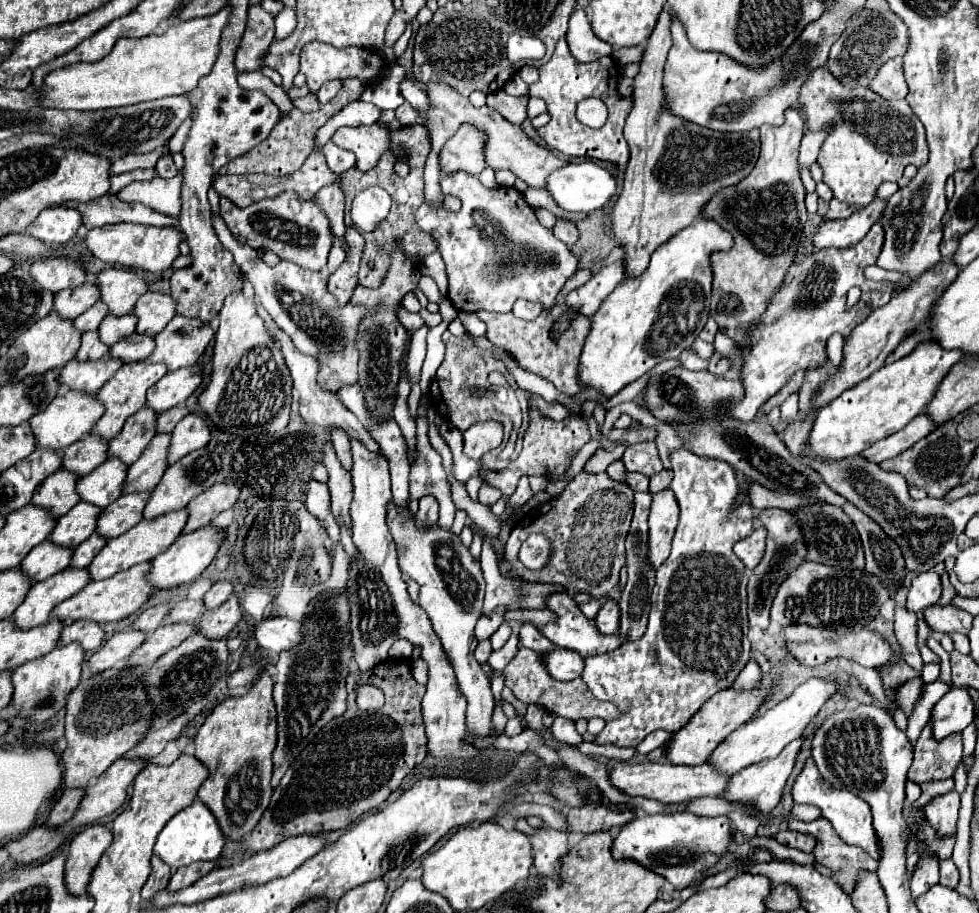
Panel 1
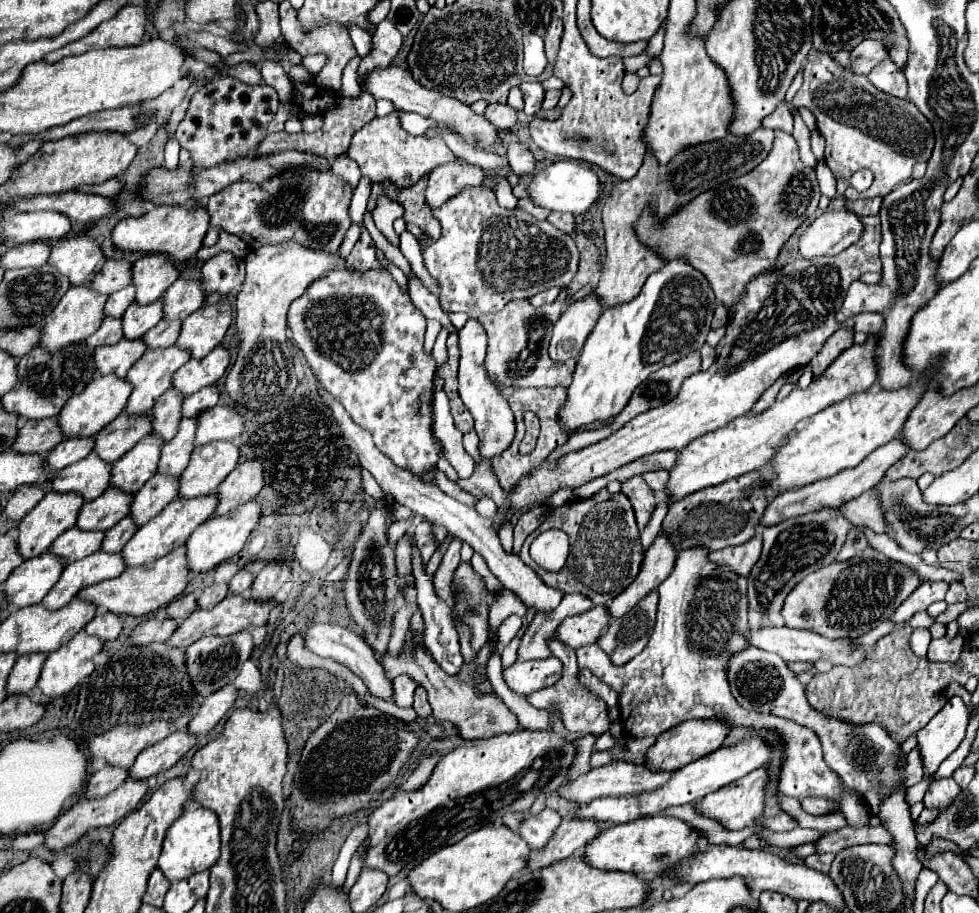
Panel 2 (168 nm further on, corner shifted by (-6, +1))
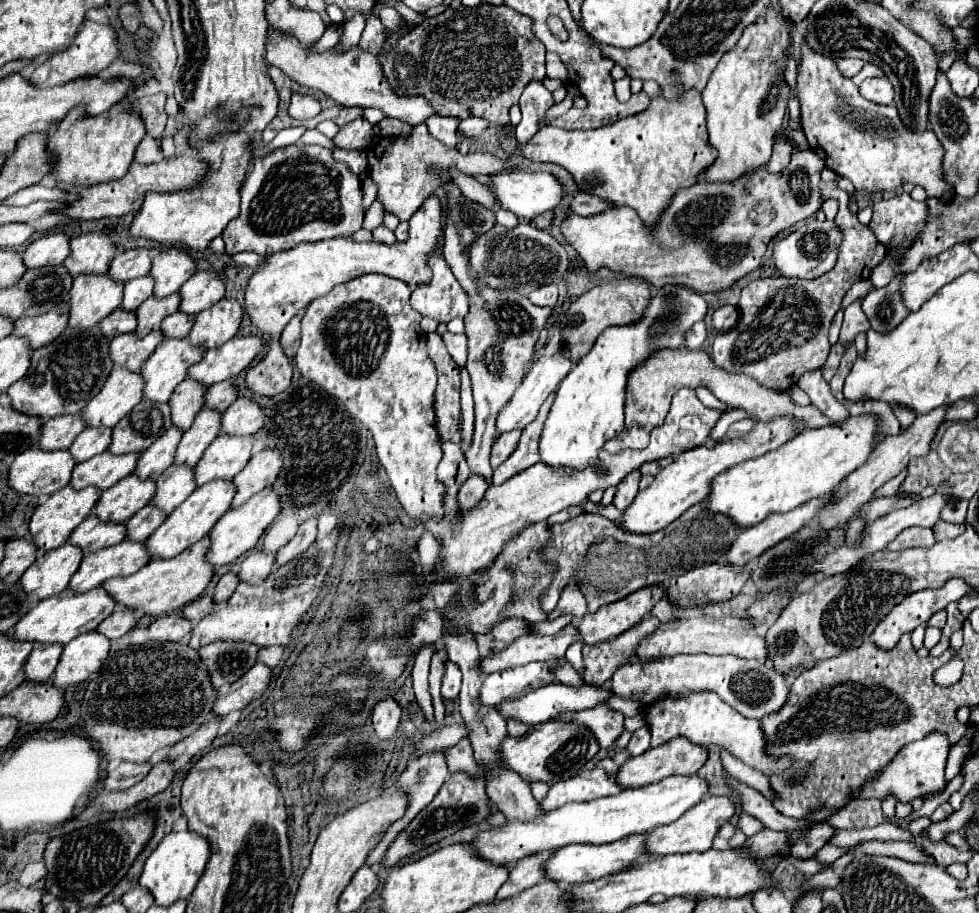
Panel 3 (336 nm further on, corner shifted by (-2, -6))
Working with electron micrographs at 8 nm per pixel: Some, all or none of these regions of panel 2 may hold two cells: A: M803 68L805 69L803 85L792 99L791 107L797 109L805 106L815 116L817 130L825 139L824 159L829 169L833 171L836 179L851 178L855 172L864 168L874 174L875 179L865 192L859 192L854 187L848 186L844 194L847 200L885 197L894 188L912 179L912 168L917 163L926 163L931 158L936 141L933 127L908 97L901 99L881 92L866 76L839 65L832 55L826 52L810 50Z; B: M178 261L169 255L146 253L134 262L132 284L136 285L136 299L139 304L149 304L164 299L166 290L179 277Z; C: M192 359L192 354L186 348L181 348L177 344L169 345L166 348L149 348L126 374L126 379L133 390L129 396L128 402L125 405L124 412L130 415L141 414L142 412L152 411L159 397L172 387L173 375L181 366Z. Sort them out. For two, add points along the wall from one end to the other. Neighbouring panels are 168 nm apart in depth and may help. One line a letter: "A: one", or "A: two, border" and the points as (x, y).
A: one
B: one
C: one

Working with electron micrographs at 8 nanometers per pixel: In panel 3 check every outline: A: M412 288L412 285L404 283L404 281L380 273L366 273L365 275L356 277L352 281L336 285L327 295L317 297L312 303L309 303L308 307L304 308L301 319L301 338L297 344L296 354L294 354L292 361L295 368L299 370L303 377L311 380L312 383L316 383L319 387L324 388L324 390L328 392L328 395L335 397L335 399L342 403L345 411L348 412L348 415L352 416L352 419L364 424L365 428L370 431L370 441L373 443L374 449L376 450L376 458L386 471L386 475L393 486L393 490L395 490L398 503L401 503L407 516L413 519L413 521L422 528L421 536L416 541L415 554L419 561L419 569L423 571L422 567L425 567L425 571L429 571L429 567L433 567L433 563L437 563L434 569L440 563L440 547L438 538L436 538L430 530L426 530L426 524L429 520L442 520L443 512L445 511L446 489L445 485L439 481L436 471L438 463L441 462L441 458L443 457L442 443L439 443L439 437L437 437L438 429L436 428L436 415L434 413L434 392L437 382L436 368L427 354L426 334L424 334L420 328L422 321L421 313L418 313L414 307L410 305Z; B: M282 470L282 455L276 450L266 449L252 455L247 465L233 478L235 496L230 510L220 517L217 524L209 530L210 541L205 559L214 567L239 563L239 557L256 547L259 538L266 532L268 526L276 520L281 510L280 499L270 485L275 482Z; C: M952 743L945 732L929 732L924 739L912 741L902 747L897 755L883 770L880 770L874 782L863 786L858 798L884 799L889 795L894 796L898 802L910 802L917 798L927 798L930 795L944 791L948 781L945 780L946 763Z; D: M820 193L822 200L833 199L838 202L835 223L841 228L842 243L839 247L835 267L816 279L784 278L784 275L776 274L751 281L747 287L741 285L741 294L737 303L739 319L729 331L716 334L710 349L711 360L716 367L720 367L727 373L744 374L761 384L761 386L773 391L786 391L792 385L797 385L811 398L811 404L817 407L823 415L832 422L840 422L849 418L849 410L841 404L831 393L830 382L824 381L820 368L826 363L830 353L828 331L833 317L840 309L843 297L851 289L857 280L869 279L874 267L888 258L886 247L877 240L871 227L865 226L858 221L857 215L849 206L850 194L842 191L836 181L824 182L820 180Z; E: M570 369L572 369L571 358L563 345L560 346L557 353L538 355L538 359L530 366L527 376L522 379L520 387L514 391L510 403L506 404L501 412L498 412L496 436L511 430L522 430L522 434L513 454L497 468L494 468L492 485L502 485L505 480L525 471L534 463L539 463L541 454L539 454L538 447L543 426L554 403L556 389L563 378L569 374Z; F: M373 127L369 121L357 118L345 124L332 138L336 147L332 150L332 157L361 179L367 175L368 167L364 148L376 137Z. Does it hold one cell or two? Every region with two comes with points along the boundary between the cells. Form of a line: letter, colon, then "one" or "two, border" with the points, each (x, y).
A: one
B: two, border (269, 488), (263, 488), (235, 508), (230, 509)
C: one
D: two, border (819, 369), (814, 368), (805, 372), (796, 383)
E: two, border (555, 392), (553, 391), (543, 401), (534, 419), (521, 429)
F: two, border (336, 148), (350, 149), (363, 150)

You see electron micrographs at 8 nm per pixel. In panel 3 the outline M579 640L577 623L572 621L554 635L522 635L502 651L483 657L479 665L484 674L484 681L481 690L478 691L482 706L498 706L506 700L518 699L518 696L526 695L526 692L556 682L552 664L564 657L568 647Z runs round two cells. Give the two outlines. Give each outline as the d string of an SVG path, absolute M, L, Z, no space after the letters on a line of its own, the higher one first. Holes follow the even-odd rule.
M574 621L564 629L550 636L526 634L513 640L502 651L496 651L481 659L481 670L484 676L490 673L513 669L532 662L555 663L564 657L572 643L580 640L578 626Z
M532 662L484 676L478 698L482 706L498 706L553 682L556 680L552 663Z

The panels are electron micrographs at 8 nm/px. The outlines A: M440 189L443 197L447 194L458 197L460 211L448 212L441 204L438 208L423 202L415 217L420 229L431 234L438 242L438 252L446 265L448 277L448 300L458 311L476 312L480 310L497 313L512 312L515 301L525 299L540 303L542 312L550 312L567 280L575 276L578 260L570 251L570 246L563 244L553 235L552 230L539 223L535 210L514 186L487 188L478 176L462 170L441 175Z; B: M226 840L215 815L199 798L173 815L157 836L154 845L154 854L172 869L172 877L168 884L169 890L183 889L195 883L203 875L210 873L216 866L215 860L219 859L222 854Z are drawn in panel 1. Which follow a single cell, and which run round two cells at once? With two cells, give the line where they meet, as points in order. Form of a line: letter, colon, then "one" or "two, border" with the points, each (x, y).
A: one
B: two, border (214, 861), (197, 860), (172, 872)

